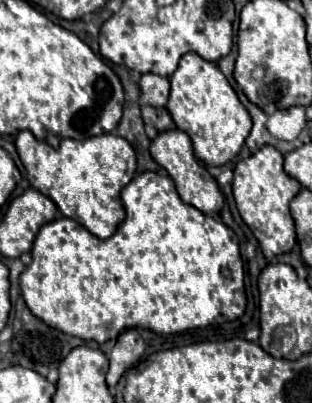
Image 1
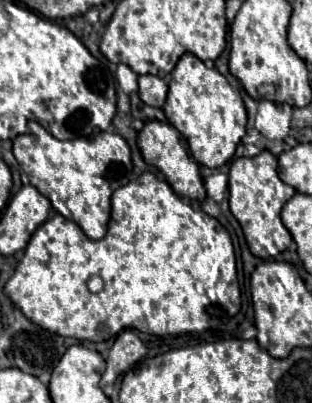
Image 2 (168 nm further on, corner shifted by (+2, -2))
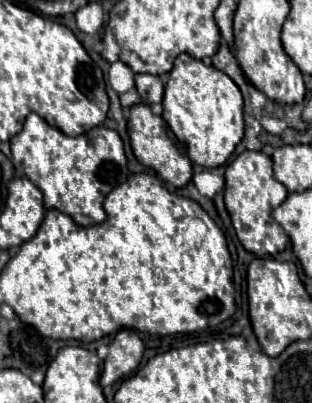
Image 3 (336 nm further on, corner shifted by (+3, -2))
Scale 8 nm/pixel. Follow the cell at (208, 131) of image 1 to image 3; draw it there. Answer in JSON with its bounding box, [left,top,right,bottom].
[163,53,244,167]

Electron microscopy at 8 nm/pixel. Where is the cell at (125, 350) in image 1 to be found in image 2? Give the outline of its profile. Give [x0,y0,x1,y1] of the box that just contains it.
[100,329,146,387]

